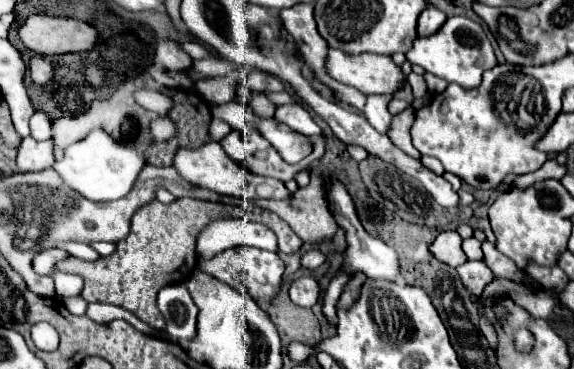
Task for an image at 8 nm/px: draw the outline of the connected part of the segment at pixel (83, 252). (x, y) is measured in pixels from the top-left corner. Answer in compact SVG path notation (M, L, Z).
M80 242L58 244L58 248L64 248L64 250L68 250L72 256L76 256L76 258L84 258L84 260L90 260L90 262L100 258L100 254L98 254L92 246L88 246L88 244L80 244Z

